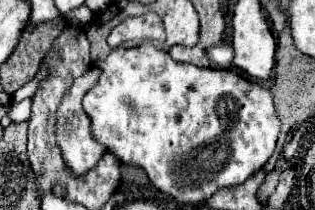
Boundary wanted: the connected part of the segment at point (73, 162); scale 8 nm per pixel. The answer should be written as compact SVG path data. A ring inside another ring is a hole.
M90 68L84 76L76 78L74 84L68 88L68 94L62 98L58 110L56 110L56 144L60 148L62 160L66 164L66 168L74 174L74 176L84 176L86 172L90 172L90 168L96 168L98 160L102 158L102 146L92 138L90 134L90 118L86 116L86 112L82 110L82 98L86 94L86 90L90 86L94 86L94 82L98 80L98 68Z

